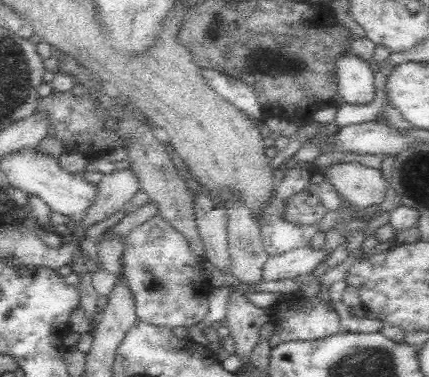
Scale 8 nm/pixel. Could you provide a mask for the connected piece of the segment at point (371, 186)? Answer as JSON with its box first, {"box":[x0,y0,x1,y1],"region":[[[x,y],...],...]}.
{"box":[316,163,389,207],"region":[[[360,163],[333,164],[325,173],[323,167],[316,168],[343,199],[349,200],[351,205],[361,207],[377,206],[385,200],[389,184],[383,178],[379,169],[369,168]]]}

